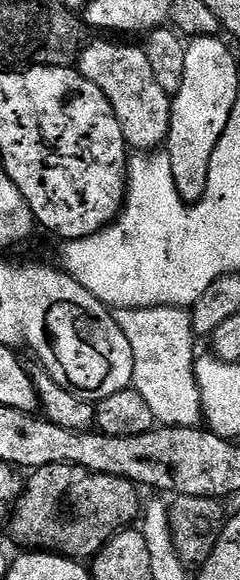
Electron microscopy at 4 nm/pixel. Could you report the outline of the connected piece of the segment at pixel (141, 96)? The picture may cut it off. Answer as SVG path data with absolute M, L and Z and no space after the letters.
M120 40L93 41L84 46L79 58L79 71L103 95L107 95L107 103L111 103L111 111L119 119L119 127L123 131L126 146L133 151L157 151L169 138L171 127L171 95L155 83L155 75L151 71L151 63L147 60L144 48L133 45L120 45Z

